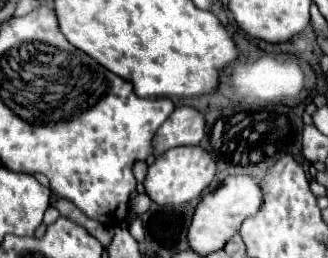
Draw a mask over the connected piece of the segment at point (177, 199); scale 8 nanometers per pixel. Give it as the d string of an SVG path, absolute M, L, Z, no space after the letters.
M178 146L160 154L156 162L148 168L148 176L144 180L146 192L152 202L160 206L178 206L186 204L202 194L202 190L212 182L216 174L216 162L212 156L200 146Z

